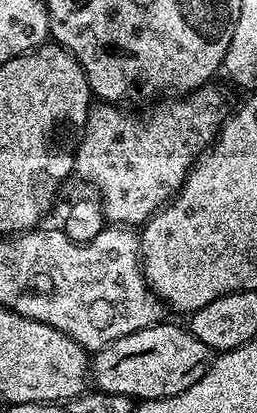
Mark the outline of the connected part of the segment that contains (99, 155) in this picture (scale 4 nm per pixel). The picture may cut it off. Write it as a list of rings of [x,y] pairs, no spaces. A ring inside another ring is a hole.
[[[215,85],[196,87],[194,91],[186,92],[182,97],[164,98],[156,102],[151,109],[148,115],[134,115],[131,112],[134,110],[124,109],[119,105],[95,105],[87,112],[87,122],[82,128],[83,140],[79,143],[79,152],[76,153],[75,159],[73,155],[73,171],[99,190],[97,198],[103,204],[103,213],[108,224],[142,225],[163,204],[171,202],[175,194],[183,188],[183,182],[195,166],[195,160],[219,136],[223,122],[229,114],[227,99]]]

